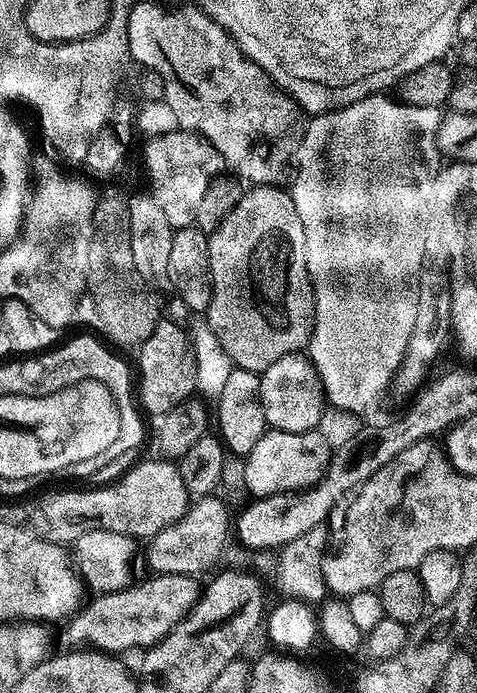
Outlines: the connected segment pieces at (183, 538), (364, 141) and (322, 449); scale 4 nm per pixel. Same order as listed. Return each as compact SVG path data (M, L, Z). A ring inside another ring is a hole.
M212 496L199 499L195 506L189 507L182 519L149 539L146 562L151 573L155 575L182 573L184 576L198 576L201 575L200 572L210 569L217 562L228 536L230 538L230 516L228 520L227 510L216 499Z
M377 94L362 98L345 108L333 112L323 112L320 116L312 116L307 121L304 137L296 151L294 175L290 180L290 191L294 198L294 206L302 217L302 226L306 226L306 250L308 251L308 269L314 286L316 299L316 321L312 327L312 336L308 340L306 355L316 367L316 373L324 387L327 403L344 412L368 412L384 396L384 391L396 380L404 356L408 352L408 339L416 332L419 310L422 305L422 273L426 268L426 249L430 244L430 229L424 225L426 215L426 198L434 198L438 180L436 171L440 168L442 153L436 147L435 134L440 128L441 109L430 106L410 106L388 94Z
M275 430L265 431L265 434L262 438L258 440L258 446L254 446L254 450L250 452L250 454L243 461L244 468L244 481L243 487L248 487L253 497L259 498L262 496L273 496L274 494L278 494L279 492L300 492L303 488L313 488L314 485L319 482L322 477L326 474L326 470L328 469L328 463L330 462L330 458L332 457L332 453L334 451L333 445L330 443L328 445L328 440L323 436L323 431L313 430L310 432L277 432Z

